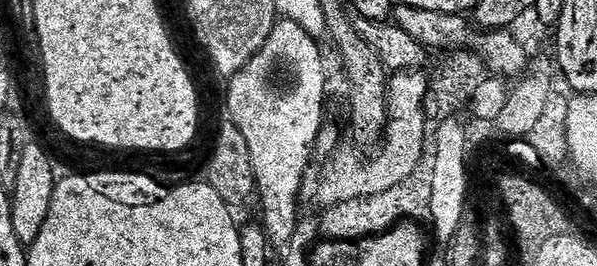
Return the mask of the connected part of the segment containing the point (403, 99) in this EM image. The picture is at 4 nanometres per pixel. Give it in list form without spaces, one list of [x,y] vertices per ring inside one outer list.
[[[418,70],[399,72],[388,77],[388,131],[382,141],[380,150],[377,152],[380,152],[377,156],[366,154],[348,141],[343,142],[343,136],[339,129],[329,128],[330,126],[322,127],[317,136],[315,149],[317,167],[319,166],[319,168],[317,170],[315,166],[310,167],[307,175],[304,176],[303,186],[301,187],[300,201],[304,205],[307,203],[317,208],[317,210],[324,210],[354,198],[387,192],[393,186],[401,184],[409,176],[418,173],[423,152],[425,150],[426,153],[427,150],[427,144],[425,148],[425,122],[427,123],[425,98],[429,93],[431,80],[430,77],[427,78],[424,74],[424,71]]]

